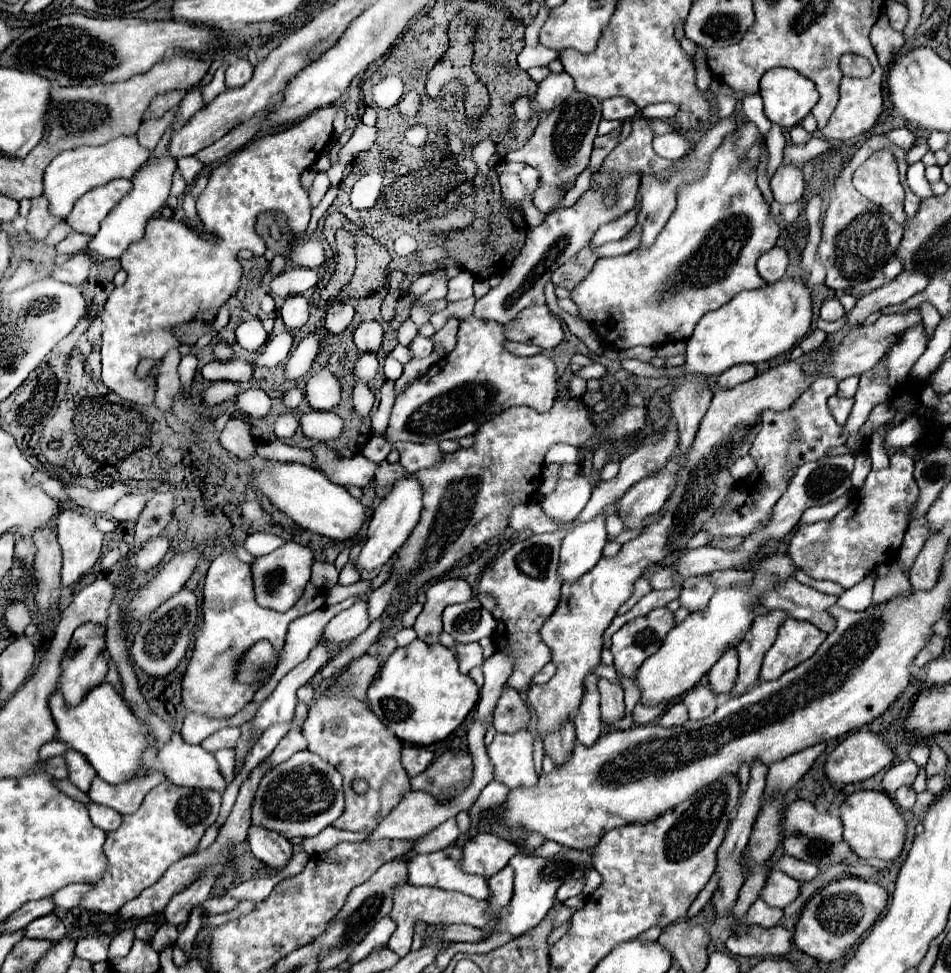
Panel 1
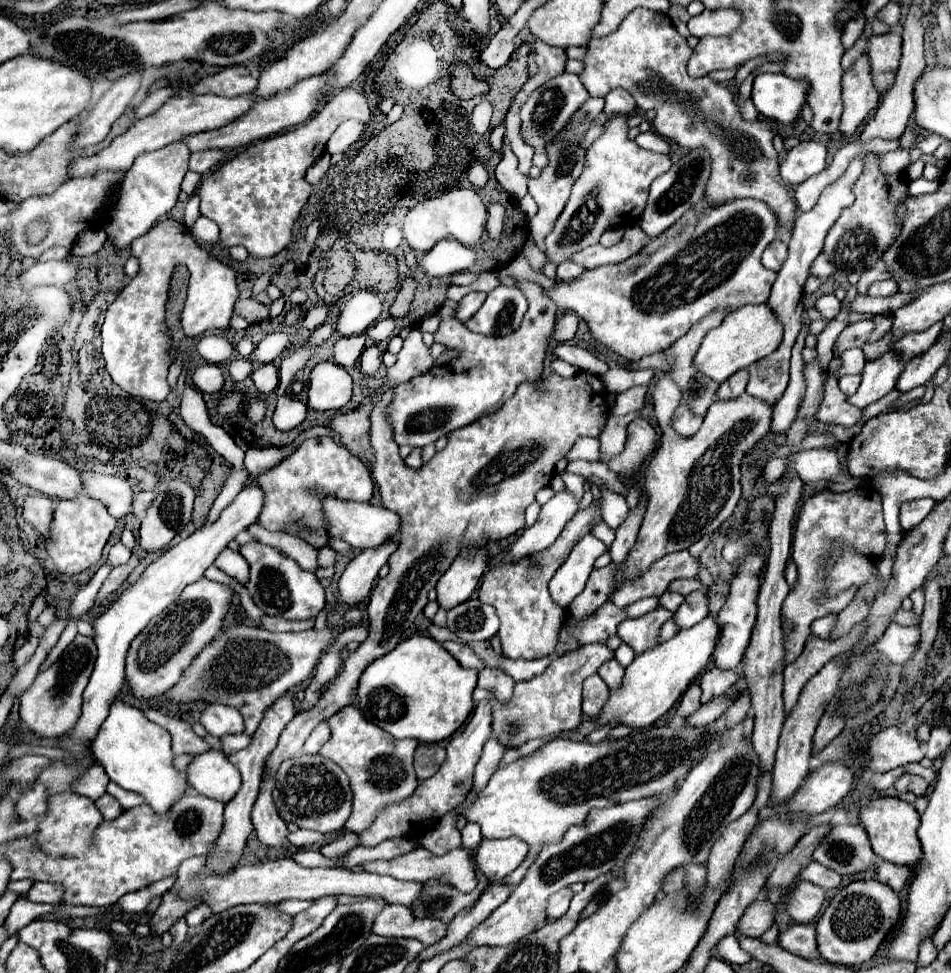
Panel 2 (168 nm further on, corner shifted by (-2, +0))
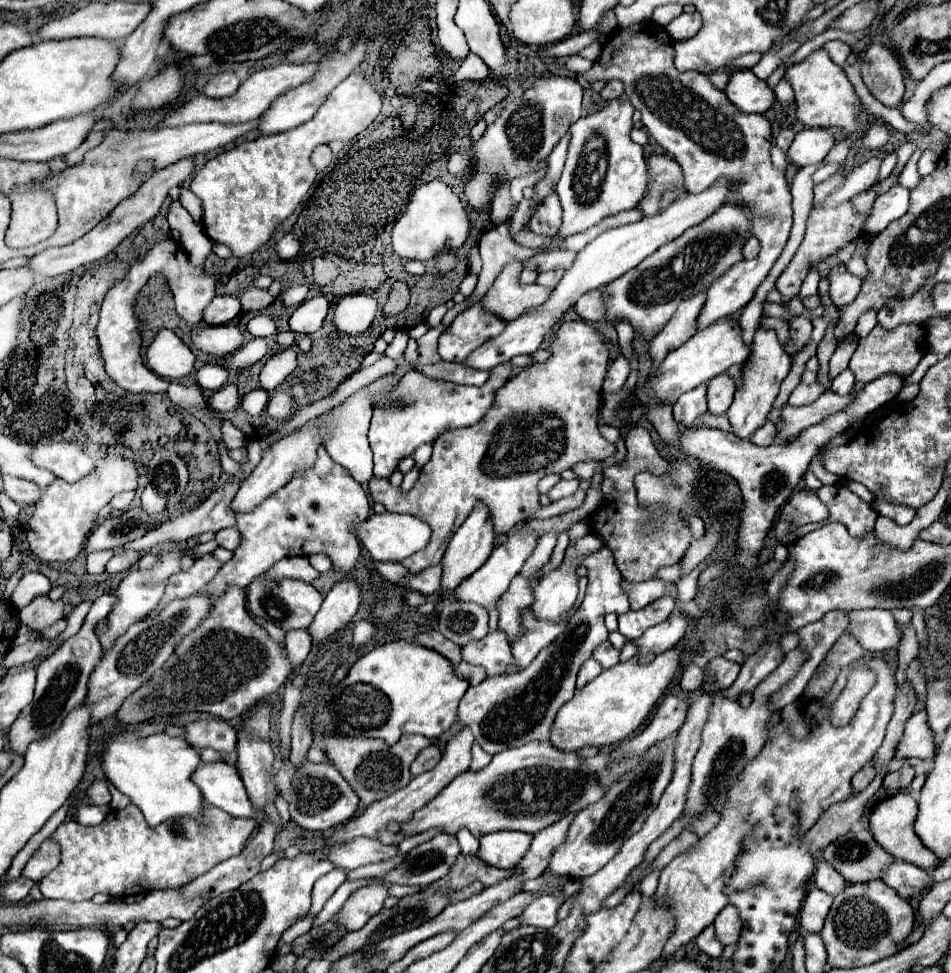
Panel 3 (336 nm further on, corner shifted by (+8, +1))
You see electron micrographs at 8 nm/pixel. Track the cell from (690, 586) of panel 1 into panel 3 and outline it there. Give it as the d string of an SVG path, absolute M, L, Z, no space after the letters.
M673 611L667 621L651 627L649 631L645 631L645 635L637 639L639 645L637 657L641 661L653 659L653 655L673 647L685 635L685 631L687 631L687 615L683 611Z

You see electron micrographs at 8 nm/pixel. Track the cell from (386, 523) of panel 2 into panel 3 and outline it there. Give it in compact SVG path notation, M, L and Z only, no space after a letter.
M371 513L365 521L353 523L351 531L359 539L359 543L369 551L369 555L375 561L401 561L409 555L421 551L429 543L429 525L413 515L401 515L401 513Z

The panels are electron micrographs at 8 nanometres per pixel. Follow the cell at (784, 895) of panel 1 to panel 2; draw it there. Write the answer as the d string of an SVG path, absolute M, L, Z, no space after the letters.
M801 880L797 886L793 886L783 906L795 922L807 924L817 918L817 914L823 908L823 902L825 902L825 890L811 882Z

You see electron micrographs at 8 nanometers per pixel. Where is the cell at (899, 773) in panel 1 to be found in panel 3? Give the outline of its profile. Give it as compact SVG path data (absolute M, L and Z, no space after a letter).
M863 767L853 779L851 779L851 787L855 789L855 791L863 791L871 781L873 781L873 777L875 777L875 769L873 767Z

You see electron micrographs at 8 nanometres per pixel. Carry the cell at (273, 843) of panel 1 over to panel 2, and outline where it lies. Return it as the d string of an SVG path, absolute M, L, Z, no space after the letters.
M269 774L261 780L261 790L253 806L253 826L255 826L257 838L265 846L283 846L287 842L289 830L275 808L275 802L271 796L273 788L275 788L275 774Z

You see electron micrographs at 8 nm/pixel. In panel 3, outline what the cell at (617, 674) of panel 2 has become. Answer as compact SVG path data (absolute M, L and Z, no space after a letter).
M605 641L601 647L597 647L597 651L593 651L593 659L599 661L603 669L609 669L619 663L619 651L609 641Z

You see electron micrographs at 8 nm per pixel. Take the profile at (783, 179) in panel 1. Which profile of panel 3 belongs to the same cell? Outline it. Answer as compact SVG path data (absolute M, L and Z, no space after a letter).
M803 129L801 133L795 135L787 151L787 159L795 167L817 165L825 159L833 143L835 139L827 129Z

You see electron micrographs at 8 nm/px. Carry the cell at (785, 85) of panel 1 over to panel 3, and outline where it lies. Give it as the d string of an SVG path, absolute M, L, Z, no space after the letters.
M749 69L735 71L729 77L725 95L743 113L765 113L775 103L775 91L761 79L757 79Z

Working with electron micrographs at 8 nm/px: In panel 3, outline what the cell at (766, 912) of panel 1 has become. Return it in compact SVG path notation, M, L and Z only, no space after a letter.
M727 905L715 919L715 933L717 933L717 939L723 943L723 945L733 945L737 943L739 935L741 935L741 917L739 917L739 911L733 907L733 905Z

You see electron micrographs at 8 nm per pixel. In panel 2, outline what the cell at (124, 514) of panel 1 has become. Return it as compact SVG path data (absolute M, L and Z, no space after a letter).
M81 470L79 476L83 482L83 490L89 496L105 502L111 516L121 518L131 512L133 490L125 480L107 474L93 474L91 470Z

